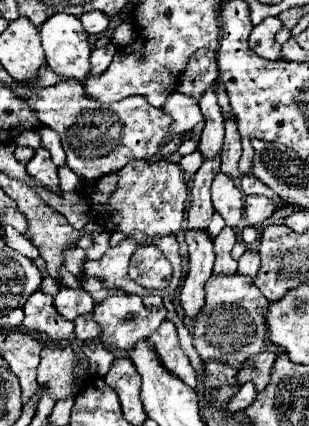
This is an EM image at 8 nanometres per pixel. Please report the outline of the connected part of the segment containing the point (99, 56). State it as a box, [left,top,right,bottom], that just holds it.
[91,43,117,75]

